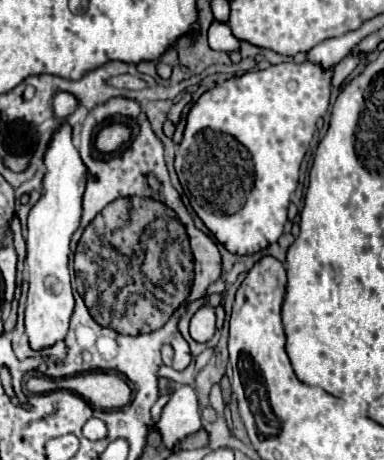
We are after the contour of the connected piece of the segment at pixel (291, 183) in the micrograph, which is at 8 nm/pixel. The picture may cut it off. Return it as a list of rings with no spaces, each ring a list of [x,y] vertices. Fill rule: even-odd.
[[[279,63],[279,65],[271,65],[267,69],[261,69],[261,71],[249,71],[241,77],[233,77],[233,79],[227,79],[215,87],[211,87],[209,91],[205,91],[191,107],[189,115],[187,115],[187,125],[185,125],[185,131],[183,131],[183,139],[177,147],[177,155],[175,155],[175,171],[177,171],[177,177],[179,177],[179,183],[183,187],[183,193],[187,195],[193,211],[199,215],[199,219],[205,223],[205,227],[217,237],[217,241],[221,245],[225,245],[227,251],[231,253],[237,253],[237,255],[251,255],[251,253],[257,253],[261,249],[267,249],[269,245],[273,245],[281,233],[283,233],[283,227],[287,223],[287,207],[289,207],[289,197],[291,193],[295,191],[297,183],[299,183],[299,167],[301,167],[301,161],[307,153],[307,147],[313,139],[313,133],[315,133],[315,123],[319,117],[325,115],[327,107],[329,107],[329,93],[331,93],[331,75],[333,71],[325,71],[321,69],[319,65],[315,63]]]

